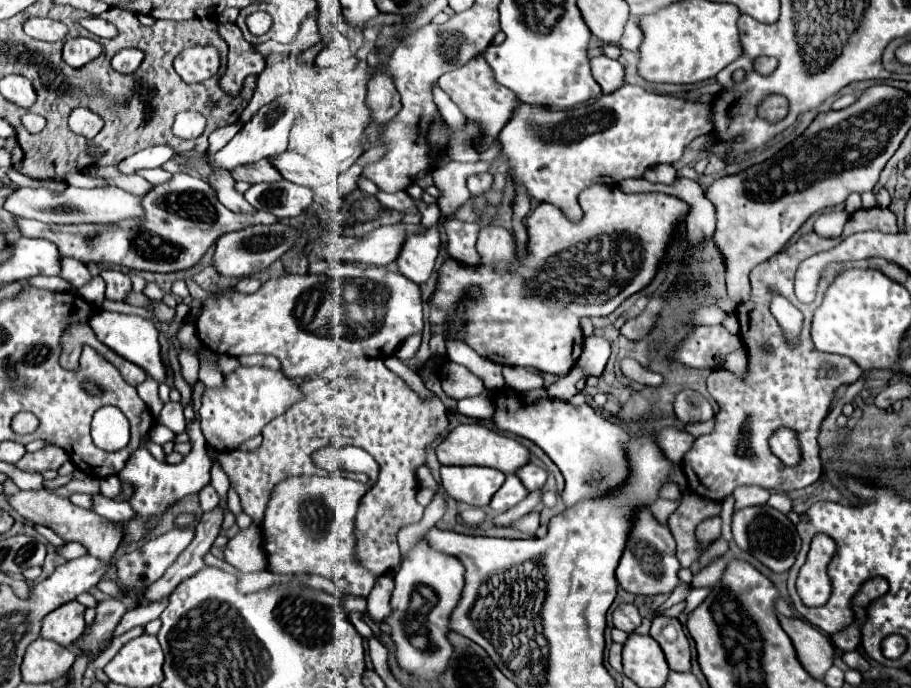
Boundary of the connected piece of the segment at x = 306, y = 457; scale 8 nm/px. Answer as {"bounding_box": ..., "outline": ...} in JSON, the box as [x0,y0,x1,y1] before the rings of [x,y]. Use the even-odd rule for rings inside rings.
{"bounding_box":[219,358,449,574],"outline":[[[355,358],[355,360],[349,360],[345,366],[347,366],[347,374],[341,376],[341,380],[337,380],[335,386],[333,382],[325,384],[325,394],[323,394],[323,388],[319,388],[313,394],[309,394],[303,402],[297,402],[295,406],[291,406],[285,414],[271,420],[261,432],[263,442],[259,448],[251,452],[241,452],[241,450],[223,452],[219,456],[219,462],[221,462],[221,468],[227,472],[227,476],[235,476],[235,491],[241,498],[241,508],[252,518],[253,524],[259,527],[269,494],[273,490],[271,486],[275,486],[287,476],[321,474],[321,468],[313,464],[311,454],[331,444],[333,434],[345,434],[345,438],[353,438],[351,444],[363,448],[365,452],[371,452],[371,456],[379,464],[379,480],[363,496],[355,518],[357,554],[371,572],[375,570],[375,574],[385,574],[399,562],[399,546],[397,546],[399,528],[407,524],[415,524],[423,516],[423,506],[415,500],[417,468],[427,462],[427,446],[435,442],[447,430],[449,420],[447,420],[445,406],[439,398],[431,398],[429,402],[423,402],[417,396],[417,392],[413,392],[401,376],[397,376],[383,364],[381,358]]]}

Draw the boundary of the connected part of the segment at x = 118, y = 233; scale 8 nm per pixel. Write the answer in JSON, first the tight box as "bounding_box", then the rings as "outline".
{"bounding_box":[15,174,279,272],"outline":[[[175,174],[169,184],[155,186],[147,196],[143,196],[143,208],[147,212],[145,218],[125,220],[117,224],[59,226],[39,220],[15,218],[15,226],[21,236],[45,238],[59,246],[61,256],[71,256],[81,262],[101,262],[115,266],[121,264],[131,270],[149,272],[175,272],[197,264],[207,248],[213,246],[215,240],[225,232],[279,222],[277,216],[263,210],[255,210],[255,214],[235,214],[227,210],[205,180],[189,174]]]}

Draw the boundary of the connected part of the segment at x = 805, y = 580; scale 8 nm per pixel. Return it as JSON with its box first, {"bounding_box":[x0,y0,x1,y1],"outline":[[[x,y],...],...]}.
{"bounding_box":[797,534,837,606],"outline":[[[817,534],[811,542],[811,550],[805,566],[797,578],[797,592],[805,606],[823,606],[831,598],[831,578],[827,566],[835,554],[837,546],[831,536]]]}

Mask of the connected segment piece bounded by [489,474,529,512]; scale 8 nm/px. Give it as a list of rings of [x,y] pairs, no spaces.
[[[511,474],[503,482],[503,486],[495,492],[495,496],[493,496],[489,506],[495,512],[505,512],[505,510],[513,508],[515,504],[519,504],[527,494],[529,494],[529,490],[523,486],[523,482],[519,482],[519,478],[515,474]]]

